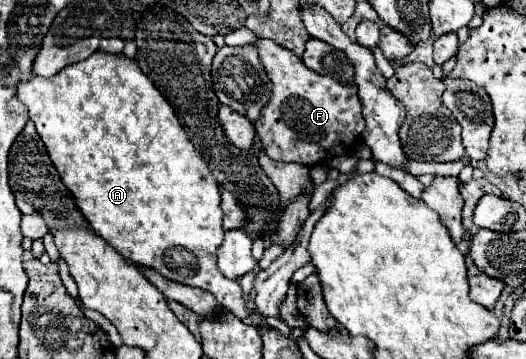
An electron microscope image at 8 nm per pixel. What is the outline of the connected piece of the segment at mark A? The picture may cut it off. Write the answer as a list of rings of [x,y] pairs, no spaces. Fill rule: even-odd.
[[[96,50],[90,58],[76,62],[74,66],[66,66],[66,70],[62,70],[58,76],[54,78],[32,78],[30,82],[22,82],[18,84],[18,100],[22,104],[28,106],[28,116],[30,120],[36,124],[36,132],[42,138],[62,182],[66,184],[66,188],[70,190],[70,194],[74,196],[74,202],[78,206],[78,210],[84,214],[84,218],[88,220],[90,228],[102,236],[112,248],[116,248],[126,260],[130,260],[136,266],[144,266],[144,268],[152,268],[156,272],[160,272],[164,278],[178,282],[178,284],[186,284],[186,286],[194,286],[200,290],[206,290],[210,294],[216,296],[216,300],[224,306],[224,310],[232,312],[234,316],[238,316],[240,320],[250,316],[250,308],[244,302],[244,294],[242,294],[242,286],[234,280],[228,280],[220,274],[218,264],[216,264],[216,250],[220,248],[222,240],[224,240],[224,228],[222,228],[222,208],[220,208],[220,188],[214,180],[214,176],[208,170],[208,164],[204,162],[202,154],[194,148],[194,144],[190,142],[186,130],[182,128],[180,120],[176,118],[172,106],[166,102],[166,98],[156,90],[156,86],[146,78],[146,74],[140,72],[138,64],[126,56],[114,56],[102,50]]]

